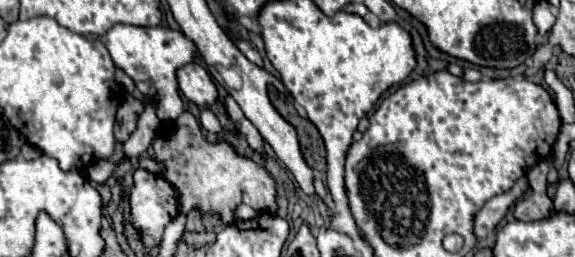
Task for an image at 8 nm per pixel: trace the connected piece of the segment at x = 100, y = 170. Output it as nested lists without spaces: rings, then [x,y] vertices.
[[[98,160],[86,172],[88,172],[90,180],[94,180],[94,182],[106,182],[106,178],[110,178],[114,174],[114,170],[116,170],[116,164],[112,164],[110,160]]]

